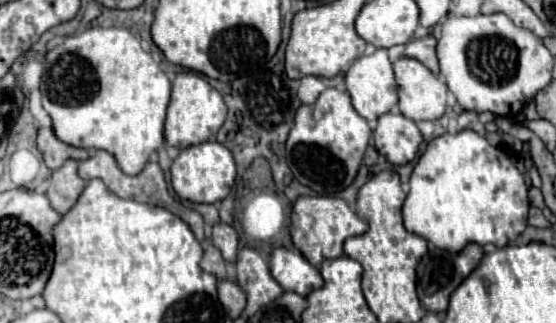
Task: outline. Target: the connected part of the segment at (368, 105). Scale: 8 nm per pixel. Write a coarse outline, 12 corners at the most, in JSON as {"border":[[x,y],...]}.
{"border":[[386,49],[358,57],[344,81],[368,121],[398,103]]}

